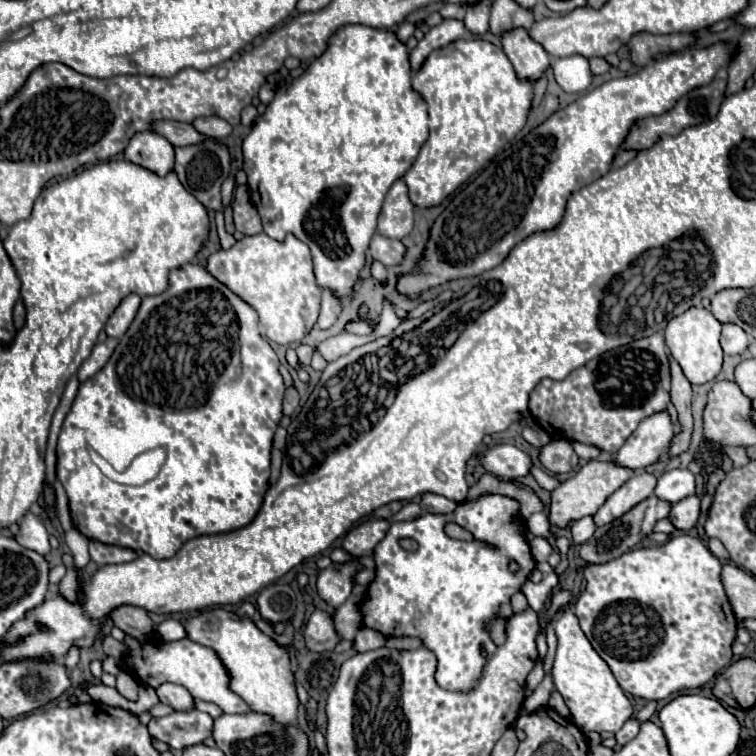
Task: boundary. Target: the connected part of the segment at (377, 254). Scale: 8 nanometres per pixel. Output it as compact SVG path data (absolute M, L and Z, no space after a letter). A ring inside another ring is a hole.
M375 233L371 243L369 243L369 255L373 259L381 261L383 265L397 265L397 263L401 263L401 255L403 253L405 253L405 247L401 245L401 241L383 237L379 233Z

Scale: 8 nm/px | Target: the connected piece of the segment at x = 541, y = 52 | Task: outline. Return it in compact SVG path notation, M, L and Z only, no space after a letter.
M517 27L517 29L505 31L501 35L501 45L521 79L535 81L541 77L541 73L547 71L549 55L537 41L529 37L527 29Z

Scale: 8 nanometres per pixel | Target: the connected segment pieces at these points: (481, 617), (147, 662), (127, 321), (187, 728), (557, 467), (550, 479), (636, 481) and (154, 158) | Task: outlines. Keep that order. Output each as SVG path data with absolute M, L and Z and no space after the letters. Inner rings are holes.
M487 493L473 501L457 503L453 513L423 513L411 521L391 523L387 535L373 549L375 559L375 579L369 583L363 601L359 603L359 611L363 617L363 627L375 629L385 637L417 637L423 647L431 649L437 657L435 681L439 687L447 691L473 691L481 679L485 663L495 655L497 645L489 637L489 623L497 617L499 607L509 603L509 599L521 589L521 585L529 579L535 569L535 559L531 555L529 541L525 539L525 523L519 515L519 501L507 495ZM445 523L457 523L463 529L475 535L475 541L457 541L445 535ZM411 537L419 543L419 549L407 553L401 549L399 539ZM515 559L519 563L519 573L511 573L507 563ZM485 645L485 655L481 655L479 647Z
M125 635L123 641L127 655L123 657L123 667L137 679L137 683L157 689L161 683L177 683L189 689L195 699L211 701L223 709L223 713L249 713L251 709L229 689L229 675L217 653L209 647L193 643L189 639L179 641L159 641L155 637L147 637L139 641L131 635Z
M135 293L127 295L123 299L123 303L115 309L115 313L109 317L109 321L105 325L105 333L109 337L115 337L115 339L123 337L127 327L131 325L131 319L135 319L135 311L139 309L139 303L141 303L139 295L135 295Z
M199 709L185 713L171 713L165 717L155 717L147 725L151 737L167 743L171 749L185 749L211 737L213 719Z
M549 441L539 449L539 461L551 473L571 473L577 467L577 455L569 441Z
M535 465L532 466L530 472L534 476L539 486L542 487L543 489L552 491L560 484L559 481L555 478L555 476L547 474L546 472L544 472L542 469Z
M637 473L633 475L627 483L623 483L607 501L605 505L595 513L595 523L597 525L605 525L611 523L615 519L619 519L621 515L625 515L627 511L631 511L637 503L645 501L647 497L653 495L655 489L655 475L651 473Z
M141 131L131 137L123 155L125 159L155 171L157 175L167 175L173 169L175 149L161 135L155 135L153 131Z

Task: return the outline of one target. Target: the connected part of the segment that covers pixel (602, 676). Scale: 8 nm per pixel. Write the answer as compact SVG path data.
M565 611L557 623L555 623L555 631L557 631L557 655L555 655L555 663L553 663L553 681L555 687L559 689L559 693L563 695L575 725L583 731L619 731L623 727L623 723L633 715L631 709L631 701L627 699L627 695L623 693L623 689L619 687L617 679L613 677L609 665L597 655L597 651L591 647L589 639L585 637L585 633L579 627L579 621L575 617L573 611Z

